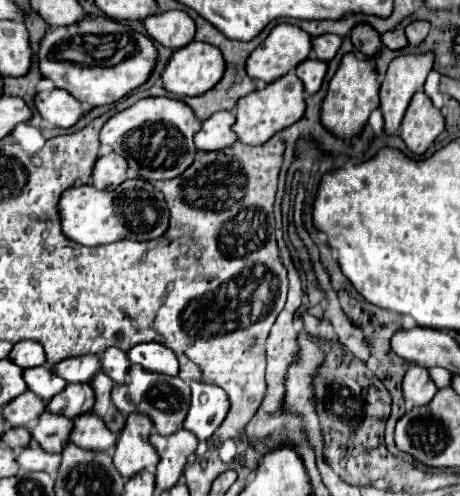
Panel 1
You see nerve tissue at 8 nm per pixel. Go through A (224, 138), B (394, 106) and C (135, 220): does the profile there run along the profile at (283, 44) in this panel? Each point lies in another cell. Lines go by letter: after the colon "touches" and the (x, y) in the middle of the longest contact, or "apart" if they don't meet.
A: apart
B: apart
C: apart

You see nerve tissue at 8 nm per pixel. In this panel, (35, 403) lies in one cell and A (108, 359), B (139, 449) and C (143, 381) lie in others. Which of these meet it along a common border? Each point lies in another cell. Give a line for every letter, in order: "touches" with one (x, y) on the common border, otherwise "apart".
A: apart
B: apart
C: apart

